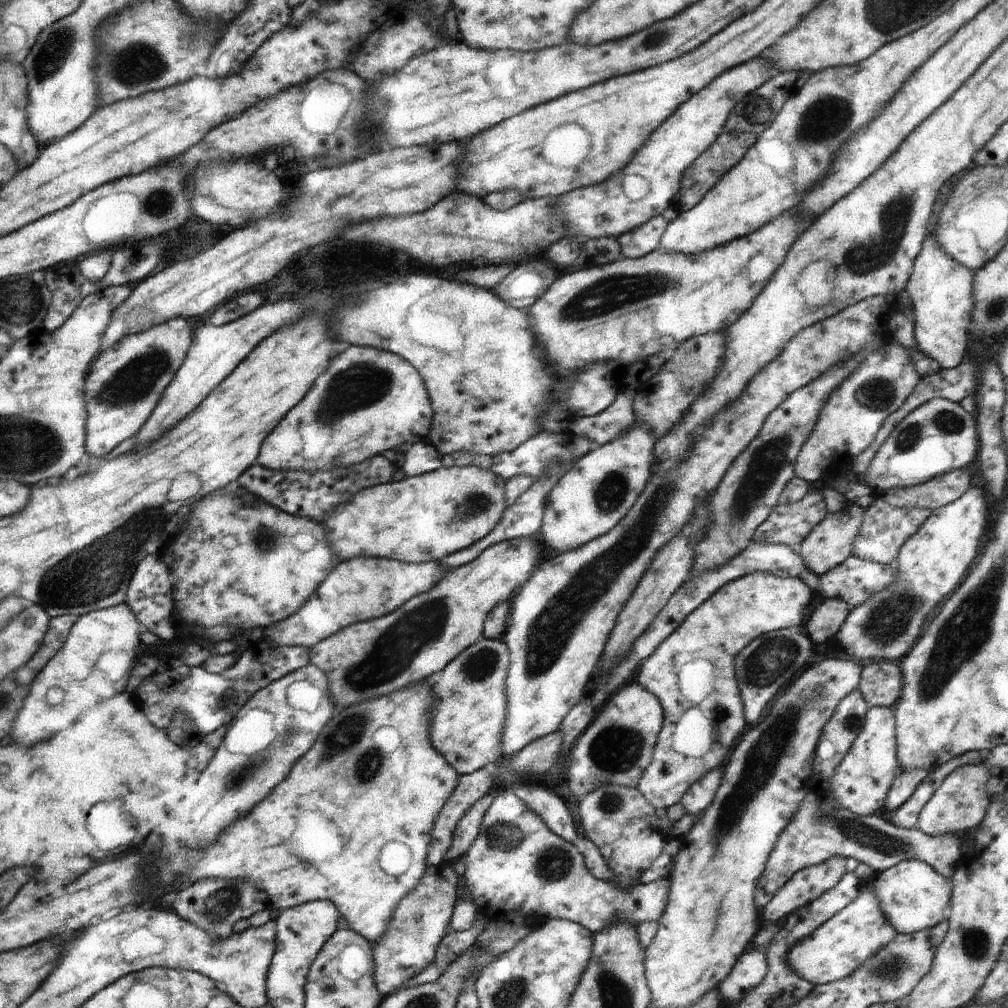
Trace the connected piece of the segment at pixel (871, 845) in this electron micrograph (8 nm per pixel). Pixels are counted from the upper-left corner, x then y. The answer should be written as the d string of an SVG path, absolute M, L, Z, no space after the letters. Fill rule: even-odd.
M810 789L791 823L781 832L771 850L764 872L757 881L755 905L759 908L759 913L795 872L817 865L833 856L856 858L858 862L871 866L875 872L882 872L903 860L919 860L951 882L956 865L963 857L962 836L952 833L932 836L916 828L902 829L886 815L860 816L840 805L822 811L820 803L820 798Z

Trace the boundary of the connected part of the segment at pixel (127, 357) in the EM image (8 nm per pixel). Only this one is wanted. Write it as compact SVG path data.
M185 318L167 320L152 329L120 339L90 364L85 392L87 403L86 454L104 458L116 446L134 436L153 414L163 392L183 366L192 332Z

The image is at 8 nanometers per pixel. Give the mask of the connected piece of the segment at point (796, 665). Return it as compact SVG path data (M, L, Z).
M778 629L755 638L736 654L734 661L736 680L742 692L744 714L748 726L757 724L764 717L776 696L808 666L806 662L813 648L814 644L808 635L794 629Z

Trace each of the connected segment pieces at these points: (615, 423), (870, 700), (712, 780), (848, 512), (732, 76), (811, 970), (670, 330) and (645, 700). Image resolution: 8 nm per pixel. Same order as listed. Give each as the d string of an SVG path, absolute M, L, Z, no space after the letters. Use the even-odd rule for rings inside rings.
M624 389L616 395L608 408L589 417L574 417L568 422L565 430L589 439L594 442L594 446L615 441L636 422L633 409L634 394L635 390Z
M887 660L870 662L863 666L859 691L869 707L890 707L901 697L903 674L901 669Z
M716 767L710 772L706 772L700 780L691 784L686 794L681 798L682 806L686 812L692 816L701 816L712 804L722 779L723 767Z
M847 503L847 506L840 511L833 514L827 513L824 520L814 527L814 530L803 540L799 550L810 572L823 575L853 554L853 542L860 530L863 512L864 509L858 505Z
M765 55L739 64L720 73L712 82L702 87L694 96L683 102L651 135L646 143L630 159L630 162L603 183L578 187L556 198L555 209L565 220L568 235L584 235L590 238L618 238L634 230L654 216L662 214L671 204L672 197L680 190L682 175L722 133L732 109L750 92L762 86L769 78L780 74ZM626 174L638 174L648 180L648 194L632 202L622 194L622 178Z
M863 881L859 895L848 906L821 924L808 938L789 948L787 963L798 976L813 985L828 984L850 976L869 956L891 943L896 933L885 919L867 881Z
M798 208L785 212L774 220L767 222L758 230L755 230L748 236L738 237L726 244L715 246L714 248L695 252L694 254L684 254L678 251L660 251L656 249L646 256L631 259L628 257L620 257L611 263L606 263L600 267L590 267L570 272L561 272L560 276L544 291L544 295L540 296L532 306L526 310L531 316L533 331L537 339L542 343L544 340L544 348L549 356L549 359L555 364L559 373L564 377L573 375L576 371L583 369L586 365L599 363L600 361L620 361L626 366L630 366L636 361L647 359L649 356L658 353L667 353L668 355L674 351L678 344L684 340L691 339L692 336L703 335L726 330L733 322L738 320L752 305L755 296L758 296L763 288L769 283L769 279L776 272L776 269L784 262L785 256L791 249L791 246L796 242L796 239L814 222L814 218L806 218Z
M639 683L622 685L608 698L607 702L597 713L595 719L588 728L576 739L565 764L566 780L570 786L570 792L578 798L584 798L602 784L622 785L625 787L637 787L640 777L650 764L652 753L663 723L663 710L658 699Z

